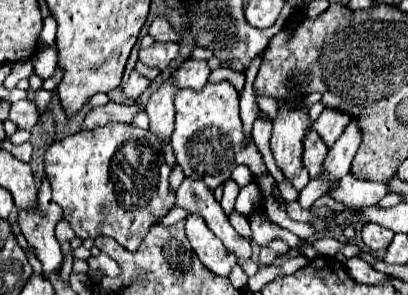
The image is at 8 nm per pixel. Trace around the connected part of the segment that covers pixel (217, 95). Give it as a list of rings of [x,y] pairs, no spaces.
[[[230,82],[206,84],[200,92],[178,90],[174,106],[176,106],[176,120],[174,120],[172,146],[176,160],[188,178],[202,180],[210,190],[214,190],[216,186],[224,184],[230,178],[232,170],[238,164],[250,168],[254,182],[258,176],[268,172],[264,168],[256,144],[252,142],[252,138],[244,136],[242,120],[238,114],[238,92]]]

